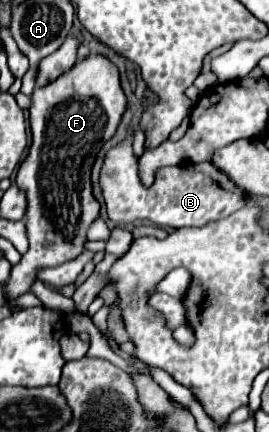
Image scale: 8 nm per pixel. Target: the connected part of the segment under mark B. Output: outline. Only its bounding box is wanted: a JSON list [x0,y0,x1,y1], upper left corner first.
[100,133,244,229]

